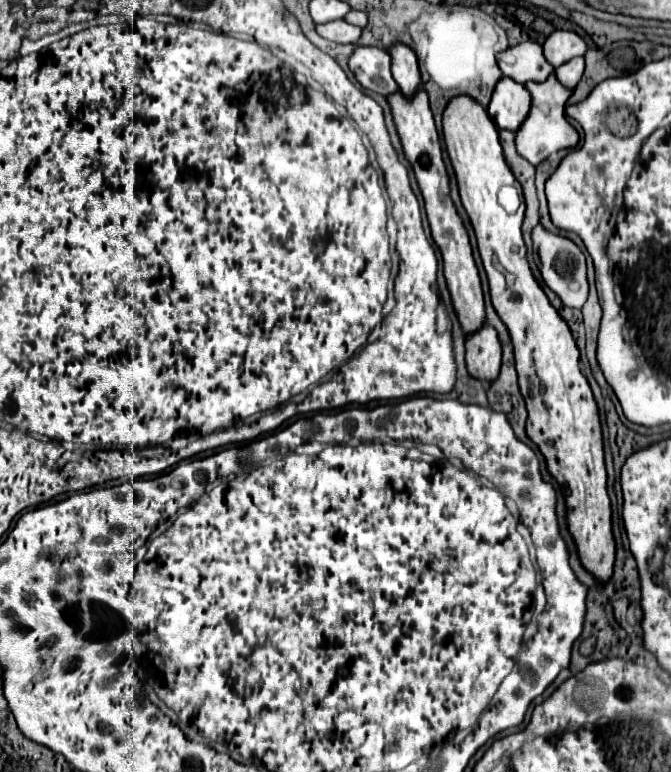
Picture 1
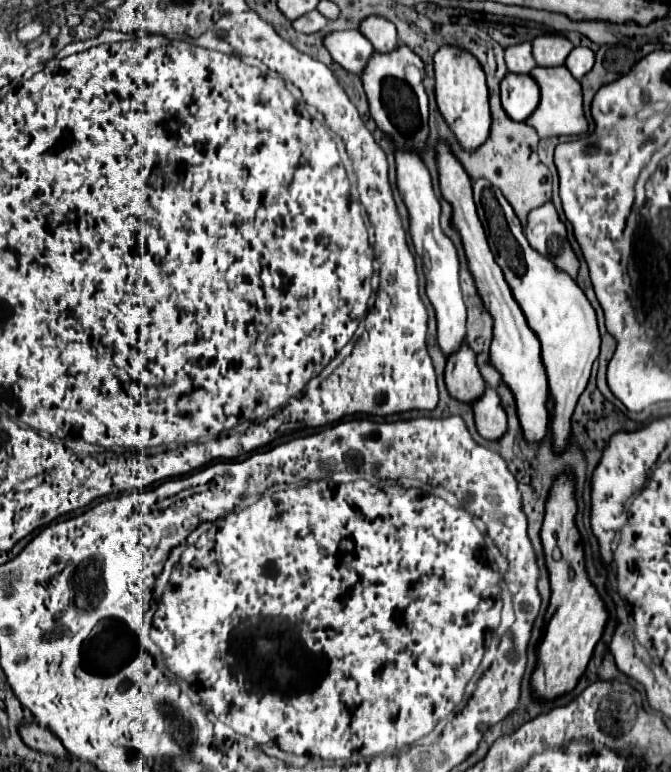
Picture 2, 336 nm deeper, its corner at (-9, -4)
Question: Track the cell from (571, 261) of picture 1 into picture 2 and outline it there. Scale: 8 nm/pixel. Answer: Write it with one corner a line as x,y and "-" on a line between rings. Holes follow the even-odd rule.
551,202
529,214
525,236
539,254
549,258
557,266
557,270
577,280
579,260
567,240
565,224
559,220
555,206

